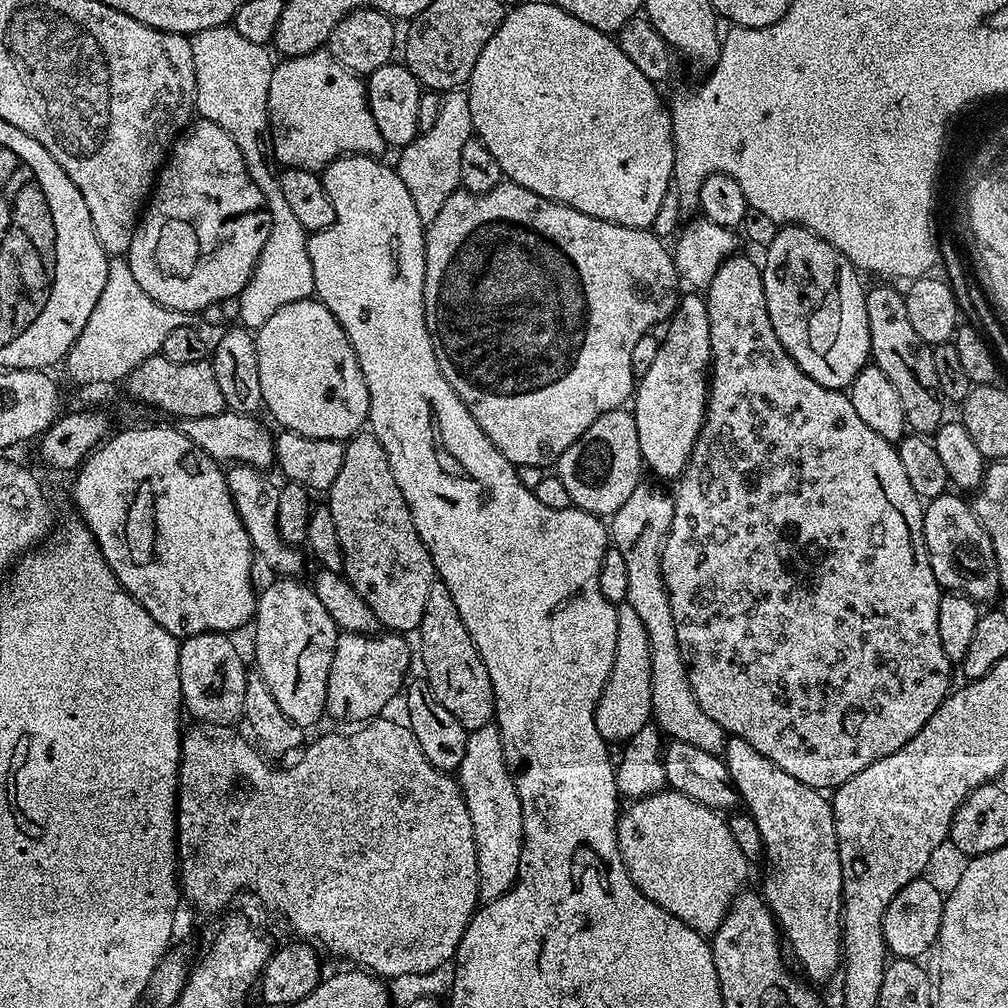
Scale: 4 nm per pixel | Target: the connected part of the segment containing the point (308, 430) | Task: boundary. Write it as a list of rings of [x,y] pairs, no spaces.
[[[315,298],[282,306],[255,333],[258,382],[262,382],[263,407],[280,423],[281,429],[306,438],[347,442],[368,424],[368,391],[358,358],[330,310]]]

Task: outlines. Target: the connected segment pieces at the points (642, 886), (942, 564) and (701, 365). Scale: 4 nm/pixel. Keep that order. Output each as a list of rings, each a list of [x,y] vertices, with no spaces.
[[[663,790],[633,799],[618,817],[616,837],[622,862],[638,890],[705,938],[718,930],[733,900],[745,887],[750,860],[742,854],[742,850],[738,850],[738,842],[734,842],[727,819],[715,808],[702,806],[681,792]]]
[[[945,494],[927,501],[924,508],[924,541],[930,558],[930,570],[934,570],[934,578],[941,589],[968,596],[977,602],[1001,595],[994,542],[990,542],[990,534],[982,522],[978,522],[971,503],[963,495]]]
[[[681,295],[679,297],[678,303],[676,305],[676,311],[666,324],[666,327],[668,327],[668,333],[666,333],[665,336],[662,336],[662,339],[660,340],[660,349],[658,350],[658,355],[655,356],[654,363],[650,366],[650,370],[646,370],[646,374],[642,377],[639,377],[638,383],[634,388],[634,404],[636,400],[634,415],[636,417],[636,425],[638,426],[638,446],[640,447],[640,453],[644,459],[647,471],[650,470],[654,475],[661,476],[661,478],[656,477],[661,481],[675,481],[684,472],[684,467],[690,458],[694,442],[700,433],[700,427],[704,424],[704,410],[708,407],[708,386],[710,383],[710,365],[712,362],[712,351],[710,350],[710,318],[708,317],[708,301],[703,295],[692,295],[696,296]]]

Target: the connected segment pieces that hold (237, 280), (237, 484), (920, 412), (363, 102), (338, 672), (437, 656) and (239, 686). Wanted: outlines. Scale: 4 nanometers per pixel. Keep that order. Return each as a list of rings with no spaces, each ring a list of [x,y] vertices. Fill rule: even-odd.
[[[203,118],[193,119],[192,123],[172,143],[172,151],[168,153],[156,177],[154,191],[136,225],[136,233],[126,253],[130,274],[134,274],[134,282],[138,282],[138,286],[142,286],[142,290],[146,290],[146,294],[150,294],[150,298],[154,298],[154,302],[167,308],[173,308],[175,312],[185,314],[200,312],[203,308],[218,303],[219,300],[228,300],[231,296],[232,299],[239,297],[240,291],[247,286],[248,280],[252,276],[254,266],[258,262],[258,254],[262,252],[262,246],[266,244],[269,223],[270,214],[268,207],[264,204],[262,190],[258,190],[258,186],[254,186],[246,162],[242,158],[242,150],[238,150],[234,138],[230,138],[230,134],[226,134],[226,130],[222,130],[222,126],[214,126],[214,122]]]
[[[233,463],[226,472],[230,498],[238,510],[238,518],[242,518],[242,526],[246,526],[246,534],[252,543],[253,553],[280,578],[296,578],[304,568],[305,553],[295,544],[287,544],[276,529],[276,493],[277,485],[267,480],[265,473],[248,464]]]
[[[871,288],[865,291],[866,298],[866,322],[870,322],[870,350],[872,351],[870,360],[890,378],[890,383],[894,385],[894,390],[898,394],[898,399],[902,401],[902,410],[906,414],[908,428],[916,434],[932,434],[941,424],[945,423],[945,405],[938,391],[938,374],[934,374],[934,358],[932,348],[922,338],[918,338],[914,331],[914,325],[910,323],[910,313],[906,310],[904,292],[896,288]]]
[[[327,50],[289,56],[273,67],[268,95],[268,122],[271,155],[279,163],[281,160],[284,168],[301,168],[319,173],[340,156],[379,157],[380,151],[386,148],[382,134],[378,134],[378,126],[374,126],[374,114],[370,114],[365,81],[339,64]]]
[[[341,631],[336,637],[334,646],[334,662],[330,666],[330,678],[326,686],[326,712],[329,717],[336,720],[360,720],[356,722],[367,722],[377,719],[380,712],[396,695],[401,695],[405,687],[404,671],[408,663],[414,660],[414,652],[408,649],[408,644],[403,635],[384,634],[358,634],[357,632]]]
[[[438,578],[432,581],[430,598],[426,598],[419,636],[418,660],[424,663],[423,679],[432,696],[438,698],[438,702],[442,702],[442,706],[446,706],[446,710],[458,718],[458,722],[462,722],[467,732],[493,723],[496,703],[494,686],[490,686],[490,674],[486,674],[486,662],[482,662],[474,646],[474,638],[470,638],[470,630],[466,630],[466,622],[462,622],[462,614],[458,614],[458,606],[454,606],[450,590],[446,590]]]
[[[203,632],[180,640],[180,698],[187,715],[189,712],[196,719],[193,721],[201,725],[232,724],[243,717],[249,669],[244,668],[244,660],[232,639],[222,632]]]

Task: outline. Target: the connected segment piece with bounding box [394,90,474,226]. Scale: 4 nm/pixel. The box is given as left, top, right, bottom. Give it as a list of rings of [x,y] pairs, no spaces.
[[[453,90],[443,93],[434,126],[399,149],[397,156],[400,157],[394,160],[394,167],[402,182],[406,182],[406,190],[410,190],[410,198],[414,198],[418,218],[424,225],[427,226],[434,218],[438,218],[438,210],[442,210],[446,198],[450,198],[450,194],[461,187],[462,146],[473,139],[473,136],[467,91]]]

